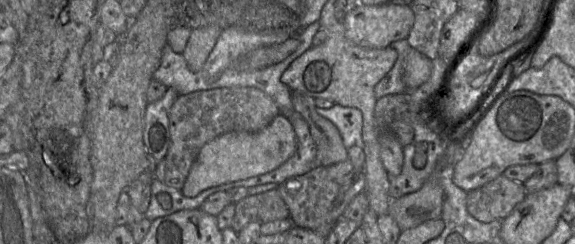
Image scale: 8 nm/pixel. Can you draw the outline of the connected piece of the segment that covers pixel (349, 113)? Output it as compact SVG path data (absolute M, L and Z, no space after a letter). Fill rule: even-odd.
M335 104L329 109L317 108L317 112L332 122L338 129L346 149L352 146L358 146L363 149L363 116L360 110Z

